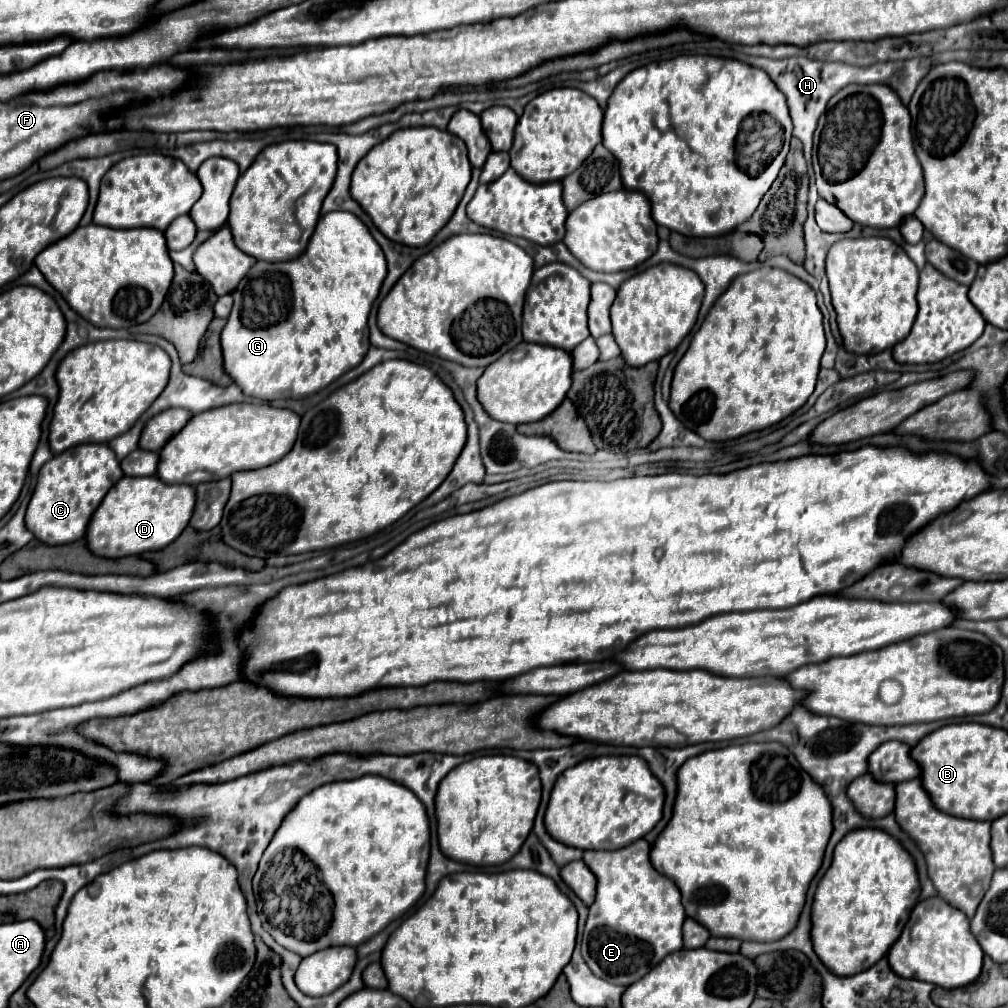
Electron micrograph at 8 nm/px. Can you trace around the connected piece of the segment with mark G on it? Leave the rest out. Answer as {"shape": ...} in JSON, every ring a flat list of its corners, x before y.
{"shape":[[327,212,319,218,317,228,309,240,307,250,295,258,295,260,287,260,287,262,257,262,247,276,241,280,241,284,237,286,237,290,233,292,235,304,231,310,231,316,221,332,221,346,223,346,223,360,225,360,225,370,227,374,235,380,235,384,249,396,257,396,257,398,265,398,265,400,275,400,275,398,283,398,283,396,291,396,291,398,303,398,309,394,315,394,319,390,323,390,325,386,329,386,331,382,335,382,339,376,343,376,345,372,353,370,357,364,361,364,361,360,365,358,365,352,369,350,369,332,367,332,367,318,371,312,371,306,379,294,379,288,383,284,387,276,387,262,385,256,379,248,379,244,373,240,373,236,369,234,369,230,365,228,365,224,353,216,351,212]]}

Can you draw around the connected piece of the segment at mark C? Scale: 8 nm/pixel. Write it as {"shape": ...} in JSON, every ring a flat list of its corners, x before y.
{"shape":[[81,444,69,452,53,456,39,472,39,480,25,514,27,528,37,540,49,546,71,544,85,538,93,512,121,476,123,470,119,460,107,444]]}

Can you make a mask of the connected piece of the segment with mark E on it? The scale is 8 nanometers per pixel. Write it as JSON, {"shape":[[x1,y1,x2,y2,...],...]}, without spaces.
{"shape":[[637,840,619,850,587,850,585,864,597,876,597,898,589,908,581,954,595,976,631,986,655,968,667,954,681,950,685,910,677,886,651,866,651,846]]}

